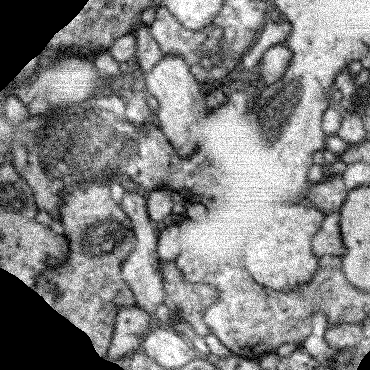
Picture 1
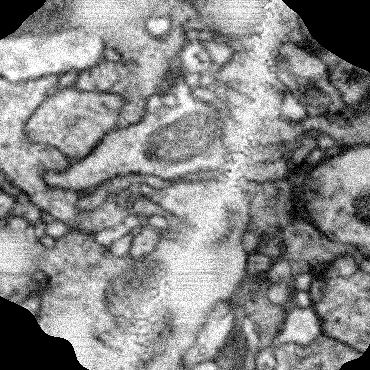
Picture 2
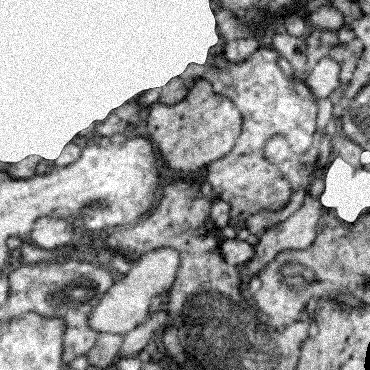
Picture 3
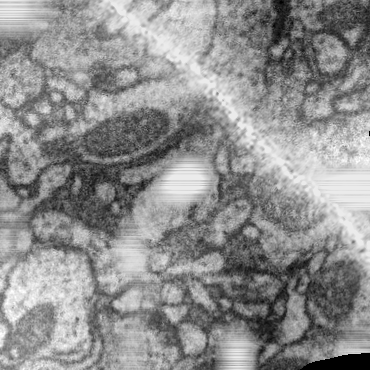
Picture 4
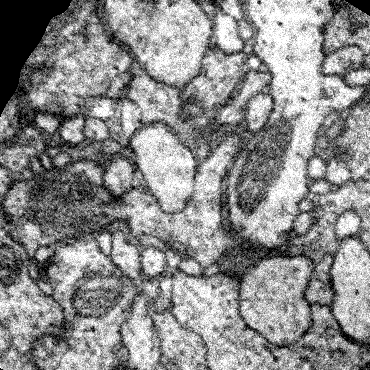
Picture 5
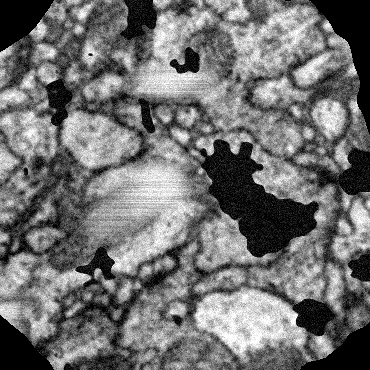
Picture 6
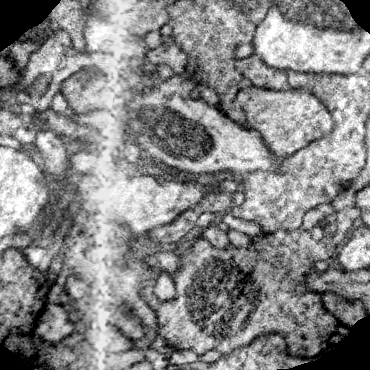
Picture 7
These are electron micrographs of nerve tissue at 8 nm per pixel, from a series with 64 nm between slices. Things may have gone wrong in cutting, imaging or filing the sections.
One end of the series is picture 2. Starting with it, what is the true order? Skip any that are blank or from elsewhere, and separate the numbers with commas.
2, 7, 4, 6, 5, 1, 3

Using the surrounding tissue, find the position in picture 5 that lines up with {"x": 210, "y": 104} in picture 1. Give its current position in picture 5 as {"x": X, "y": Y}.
{"x": 195, "y": 156}

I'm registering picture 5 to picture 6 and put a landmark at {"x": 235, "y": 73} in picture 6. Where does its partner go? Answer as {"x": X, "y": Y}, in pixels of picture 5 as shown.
{"x": 117, "y": 318}

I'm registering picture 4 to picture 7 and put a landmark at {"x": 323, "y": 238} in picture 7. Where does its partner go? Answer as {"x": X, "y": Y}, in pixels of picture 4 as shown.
{"x": 298, "y": 69}

